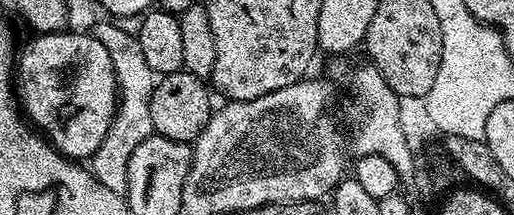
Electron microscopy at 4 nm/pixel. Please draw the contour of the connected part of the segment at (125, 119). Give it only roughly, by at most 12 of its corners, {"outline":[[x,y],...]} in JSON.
{"outline":[[109,19],[91,34],[113,60],[119,104],[89,159],[114,193],[134,148],[154,134],[157,74],[136,34]]}

